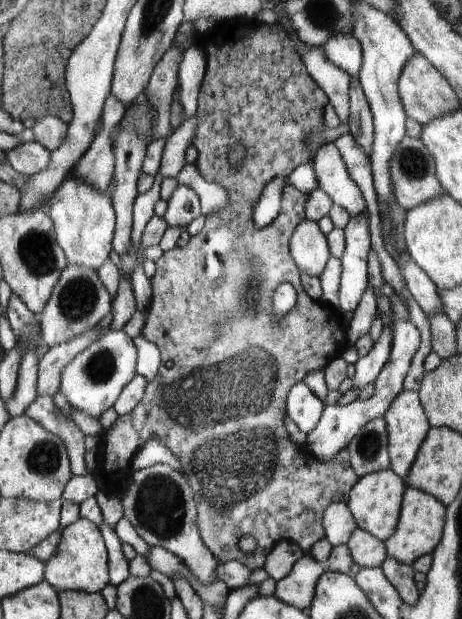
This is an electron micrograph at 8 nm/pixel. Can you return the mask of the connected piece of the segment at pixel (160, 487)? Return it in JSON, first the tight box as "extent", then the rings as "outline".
{"extent":[120,464,217,584],"outline":[[[154,464],[153,466],[138,470],[134,476],[127,481],[126,487],[120,496],[123,505],[123,517],[128,519],[135,532],[151,546],[160,546],[172,552],[189,569],[189,572],[201,584],[211,584],[216,578],[217,559],[201,540],[197,524],[197,507],[192,488],[187,477],[177,469],[168,464]]]}

